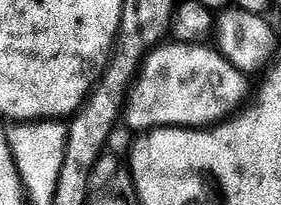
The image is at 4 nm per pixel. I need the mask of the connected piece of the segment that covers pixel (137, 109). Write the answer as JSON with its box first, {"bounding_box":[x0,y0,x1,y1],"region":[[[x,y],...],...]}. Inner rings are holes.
{"bounding_box":[125,42,248,134],"region":[[[164,42],[150,49],[143,57],[141,67],[125,99],[125,122],[127,118],[128,126],[136,128],[136,133],[146,134],[156,128],[214,126],[228,119],[244,103],[248,77],[234,68],[218,50],[212,47],[202,48],[203,46],[199,42]]]}

